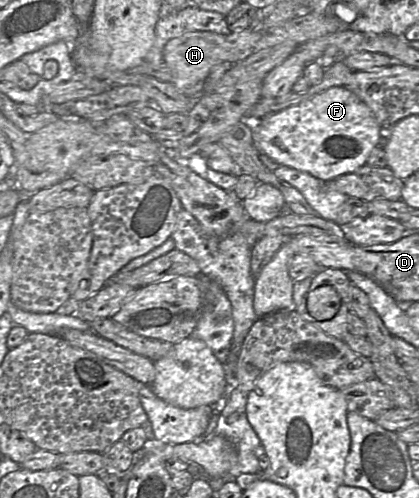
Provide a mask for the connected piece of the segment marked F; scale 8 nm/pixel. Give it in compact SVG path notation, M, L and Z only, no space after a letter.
M335 86L261 118L254 123L252 138L258 151L279 165L329 181L368 165L370 152L380 144L381 128L356 94Z

